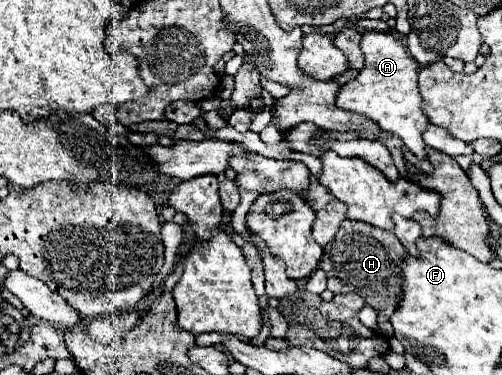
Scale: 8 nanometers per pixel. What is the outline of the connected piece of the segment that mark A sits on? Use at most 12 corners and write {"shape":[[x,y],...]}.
{"shape":[[366,30],[364,68],[336,106],[372,118],[426,158],[416,62]]}

